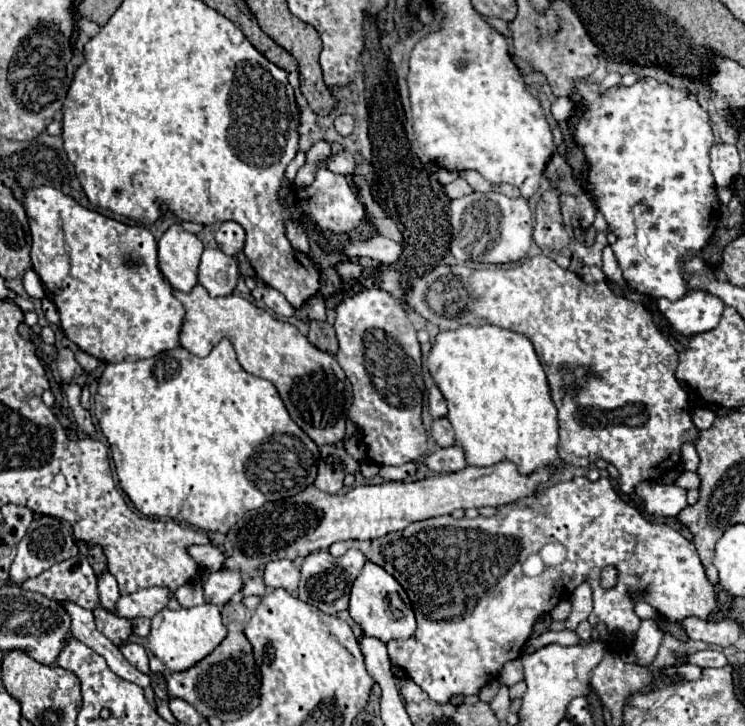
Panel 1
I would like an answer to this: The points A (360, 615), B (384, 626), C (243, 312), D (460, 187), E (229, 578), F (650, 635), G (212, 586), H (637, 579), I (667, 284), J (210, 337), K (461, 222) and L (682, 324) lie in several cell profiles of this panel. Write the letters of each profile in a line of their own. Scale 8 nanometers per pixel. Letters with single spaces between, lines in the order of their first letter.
A B
C J
D
E G
F
H
I
K
L

